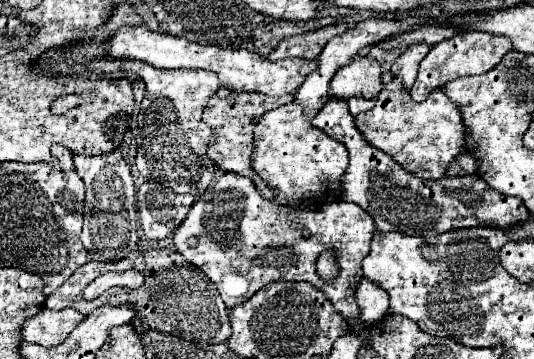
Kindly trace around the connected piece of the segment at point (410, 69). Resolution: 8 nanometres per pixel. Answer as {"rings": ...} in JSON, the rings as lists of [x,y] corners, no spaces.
{"rings":[[[414,44],[414,46],[410,46],[392,64],[392,76],[400,76],[404,80],[404,86],[412,88],[412,84],[416,80],[416,74],[418,74],[418,64],[430,52],[430,48],[432,46],[428,46],[428,44]]]}

